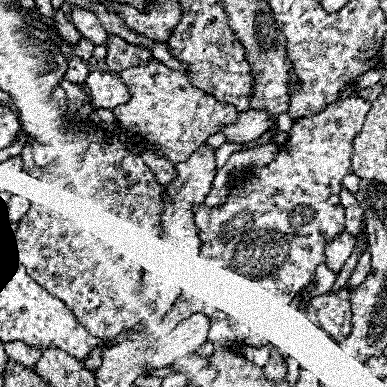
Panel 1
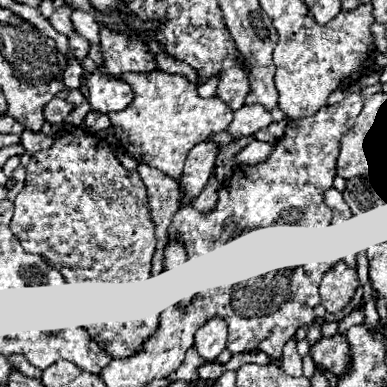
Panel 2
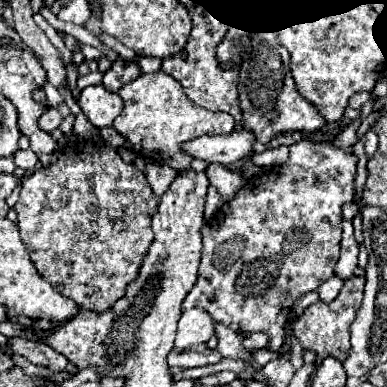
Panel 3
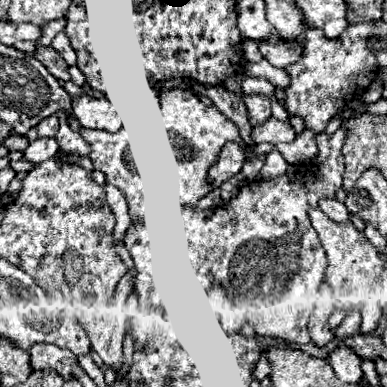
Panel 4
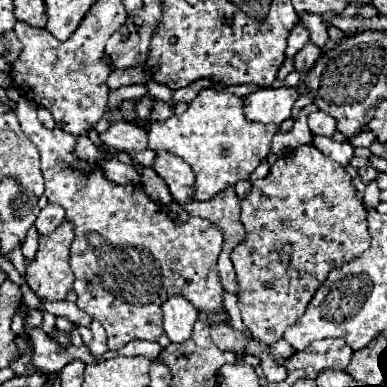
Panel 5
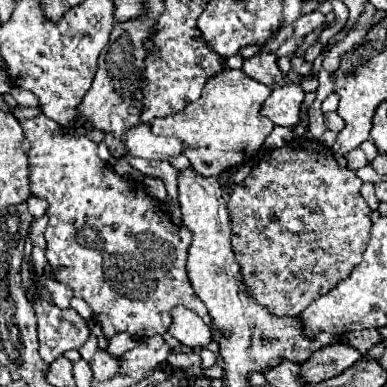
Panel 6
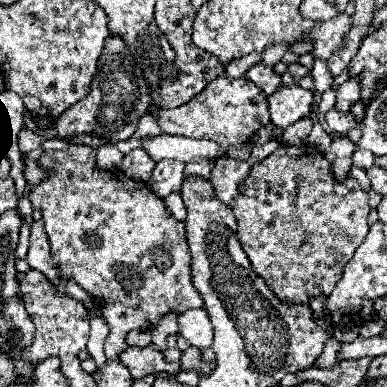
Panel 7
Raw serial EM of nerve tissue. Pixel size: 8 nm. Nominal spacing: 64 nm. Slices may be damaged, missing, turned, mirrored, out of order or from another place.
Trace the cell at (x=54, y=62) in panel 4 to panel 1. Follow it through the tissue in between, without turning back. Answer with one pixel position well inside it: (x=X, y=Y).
(x=85, y=51)

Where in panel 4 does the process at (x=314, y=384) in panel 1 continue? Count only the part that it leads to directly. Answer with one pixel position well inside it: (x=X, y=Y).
(x=347, y=366)

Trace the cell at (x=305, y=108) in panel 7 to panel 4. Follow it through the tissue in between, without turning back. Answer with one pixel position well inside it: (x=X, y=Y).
(x=102, y=115)

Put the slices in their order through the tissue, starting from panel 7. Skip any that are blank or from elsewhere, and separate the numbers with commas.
7, 3, 6, 1, 2, 5, 4

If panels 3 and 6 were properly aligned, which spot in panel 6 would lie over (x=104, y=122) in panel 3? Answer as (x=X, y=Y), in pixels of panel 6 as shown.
(x=282, y=122)

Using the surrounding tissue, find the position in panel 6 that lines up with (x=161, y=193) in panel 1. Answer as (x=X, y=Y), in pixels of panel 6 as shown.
(x=228, y=212)

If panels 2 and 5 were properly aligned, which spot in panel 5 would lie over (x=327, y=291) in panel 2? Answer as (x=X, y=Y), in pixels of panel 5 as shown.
(x=64, y=277)

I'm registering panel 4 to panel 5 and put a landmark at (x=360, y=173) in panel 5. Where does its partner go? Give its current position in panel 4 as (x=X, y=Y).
(x=7, y=177)

